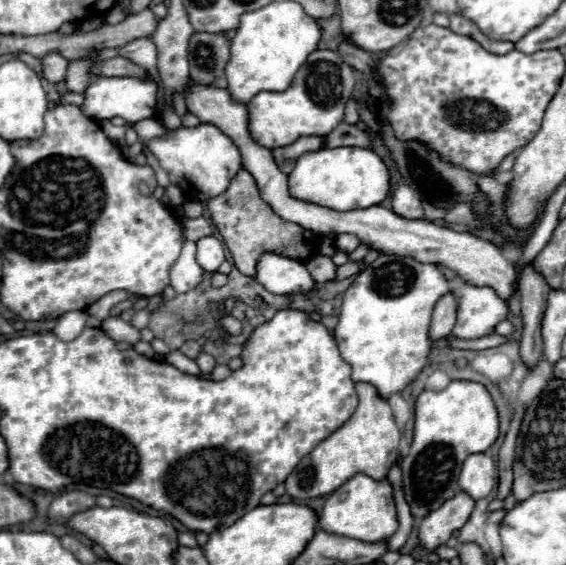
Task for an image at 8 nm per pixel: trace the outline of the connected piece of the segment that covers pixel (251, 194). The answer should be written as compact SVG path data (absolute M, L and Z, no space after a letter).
M240 170L236 174L236 178L232 178L228 190L216 198L210 198L206 202L206 206L208 206L212 222L216 224L218 232L222 234L222 238L234 258L236 268L246 276L256 274L254 266L262 252L278 252L282 256L302 260L302 262L316 254L318 238L312 232L304 230L302 226L286 222L278 214L274 214L274 210L260 198L256 182L246 170Z

